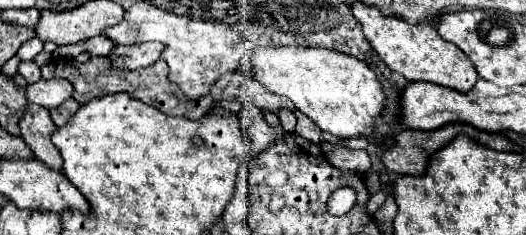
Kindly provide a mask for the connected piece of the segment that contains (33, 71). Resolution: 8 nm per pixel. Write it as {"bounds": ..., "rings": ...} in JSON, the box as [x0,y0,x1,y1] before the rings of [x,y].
{"bounds":[18,60,40,84],"rings":[[[28,60],[28,62],[20,62],[20,66],[18,66],[18,72],[26,78],[26,82],[28,84],[32,84],[32,82],[36,82],[36,80],[40,80],[40,66],[34,62],[34,60]]]}

